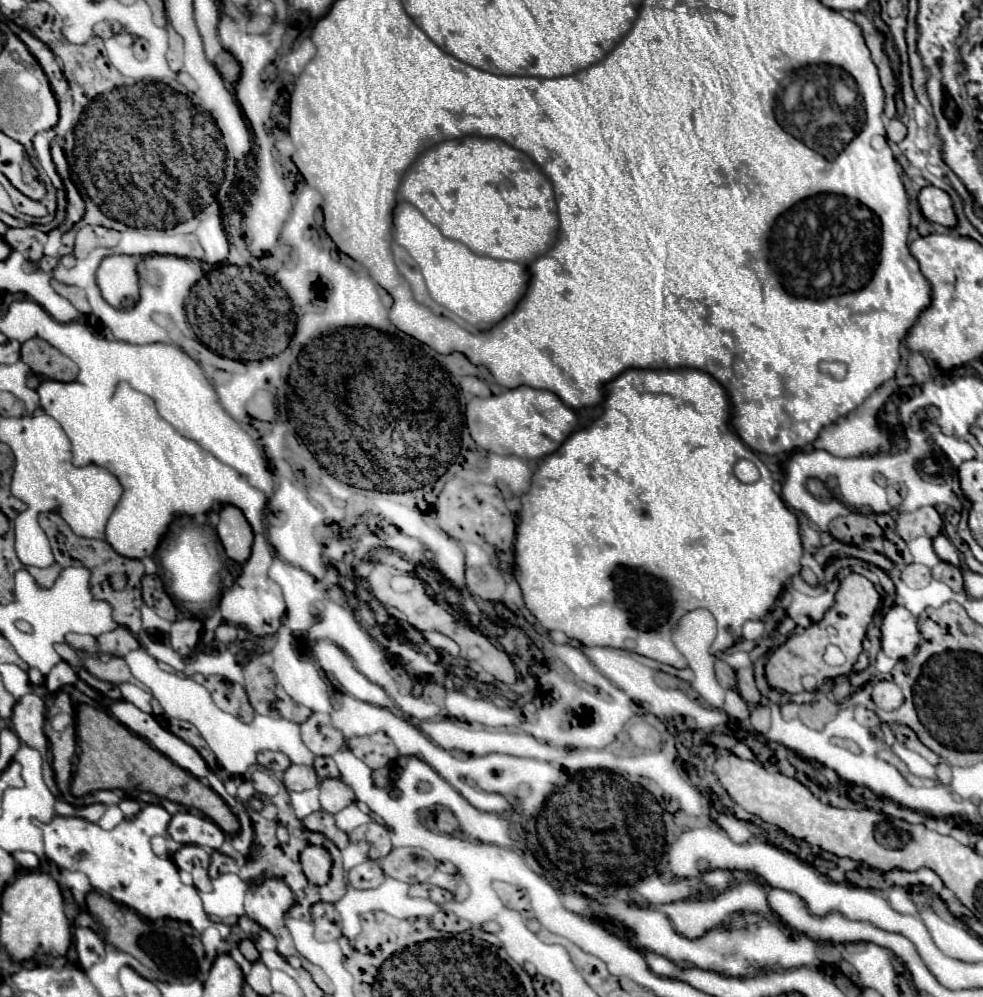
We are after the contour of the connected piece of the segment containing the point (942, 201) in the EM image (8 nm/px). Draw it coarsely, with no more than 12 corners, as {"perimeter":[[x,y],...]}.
{"perimeter":[[937,186],[919,192],[919,206],[929,222],[955,228],[953,200]]}

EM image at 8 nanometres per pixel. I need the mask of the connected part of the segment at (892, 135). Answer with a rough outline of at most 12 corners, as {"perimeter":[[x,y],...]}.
{"perimeter":[[889,120],[887,138],[901,142],[907,126],[901,120]]}

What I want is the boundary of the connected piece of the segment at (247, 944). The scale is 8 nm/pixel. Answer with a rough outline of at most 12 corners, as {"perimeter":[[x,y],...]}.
{"perimeter":[[241,940],[239,950],[249,962],[259,960],[251,940]]}

